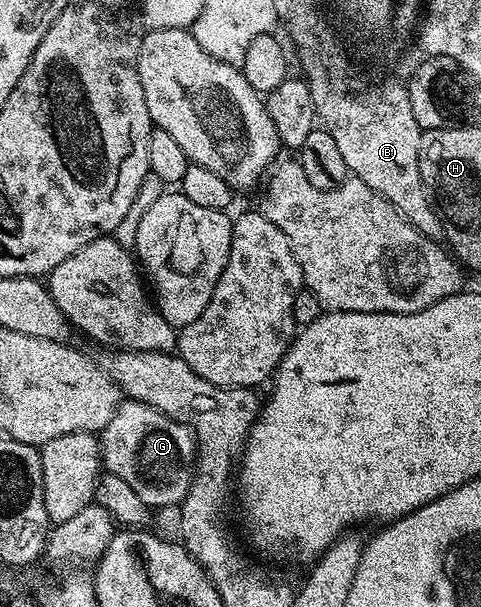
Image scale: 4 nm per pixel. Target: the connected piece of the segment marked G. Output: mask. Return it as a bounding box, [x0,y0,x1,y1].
[98,400,196,508]

